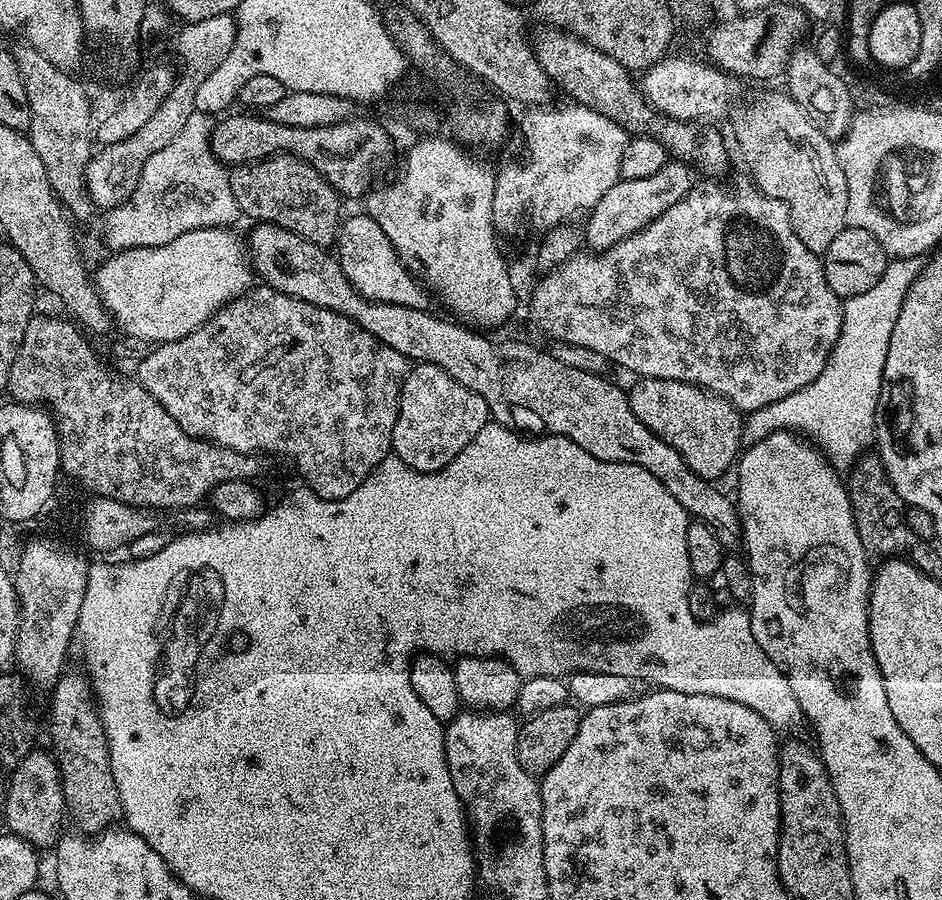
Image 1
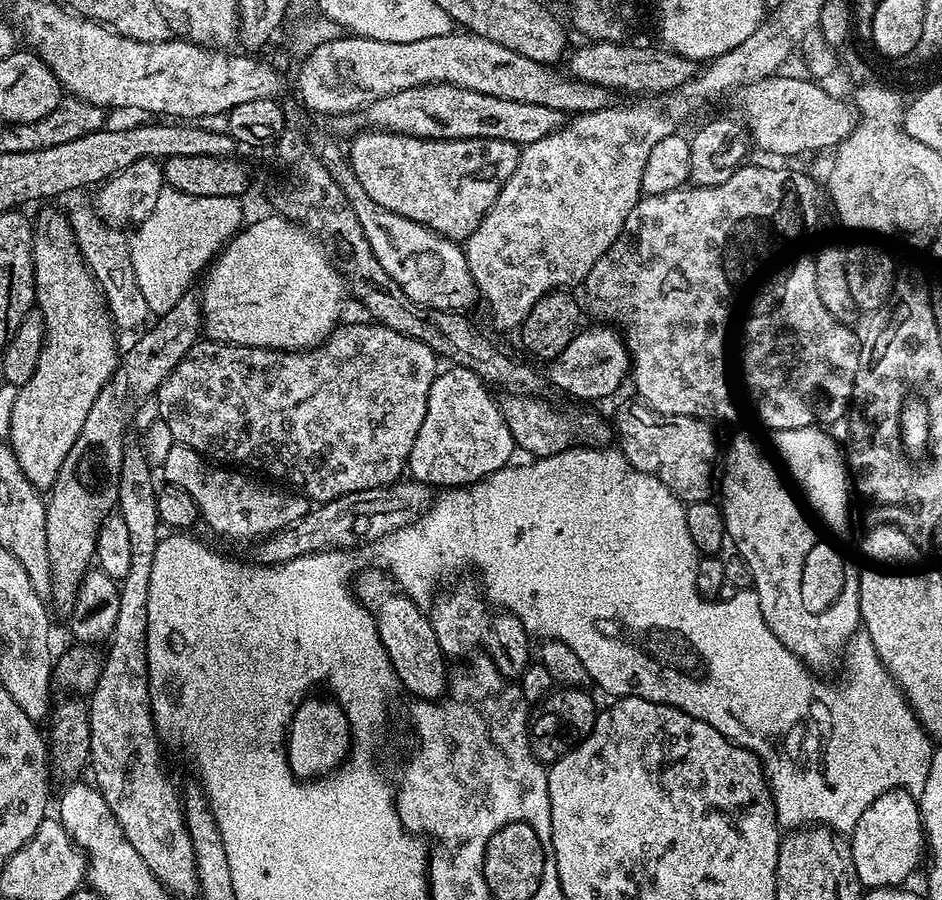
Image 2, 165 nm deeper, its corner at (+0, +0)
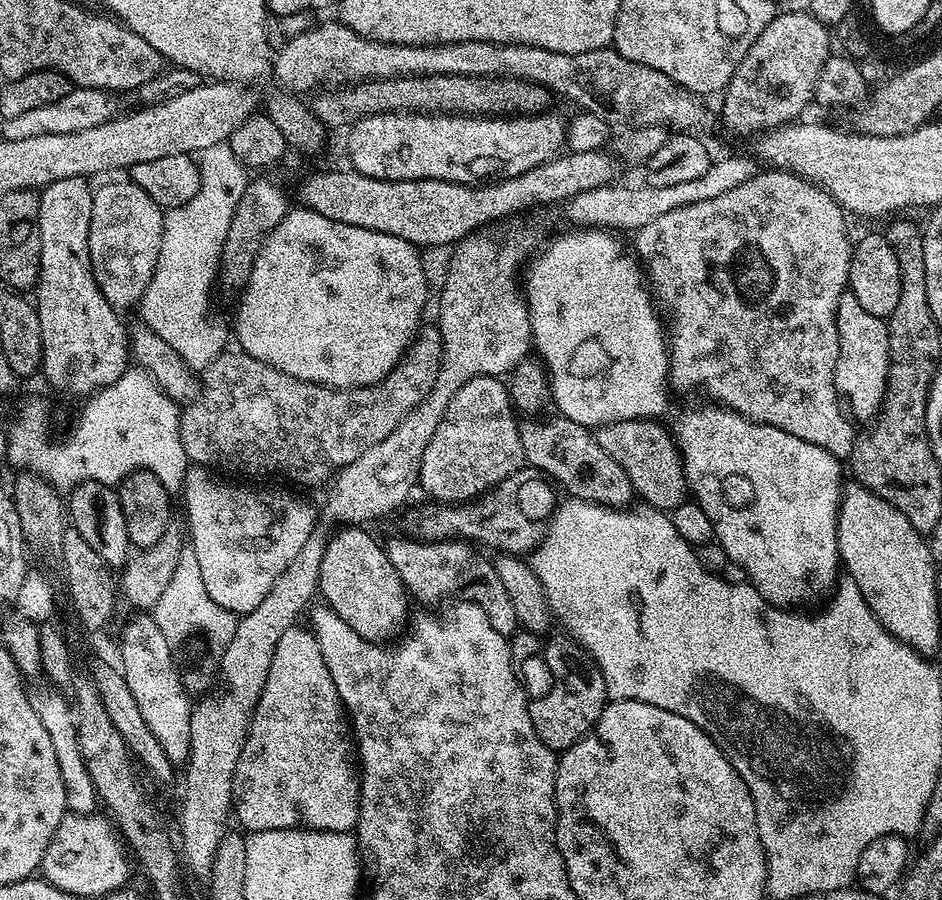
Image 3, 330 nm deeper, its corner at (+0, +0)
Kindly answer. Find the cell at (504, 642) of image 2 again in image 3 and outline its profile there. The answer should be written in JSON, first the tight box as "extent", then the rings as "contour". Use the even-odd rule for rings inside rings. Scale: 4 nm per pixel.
{"extent":[386,538,518,637],"contour":[[[459,538],[445,540],[392,540],[386,544],[386,551],[394,570],[402,578],[405,588],[413,597],[416,596],[424,604],[432,604],[435,600],[444,600],[455,592],[464,592],[471,603],[477,604],[490,618],[490,626],[498,630],[498,634],[513,637],[518,631],[514,605],[510,602],[510,594],[502,586],[502,578],[498,578],[496,565],[491,559],[483,560],[478,553],[472,552],[473,545]]]}

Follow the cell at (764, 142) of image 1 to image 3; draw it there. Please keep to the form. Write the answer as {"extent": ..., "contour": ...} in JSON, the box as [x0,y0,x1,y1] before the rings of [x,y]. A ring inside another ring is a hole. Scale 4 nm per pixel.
{"extent":[836,290,888,421],"contour":[[[845,290],[836,307],[838,326],[838,362],[836,363],[836,388],[846,401],[846,408],[857,421],[871,421],[884,403],[888,392],[888,325],[883,319],[867,310],[854,298],[851,290]]]}

